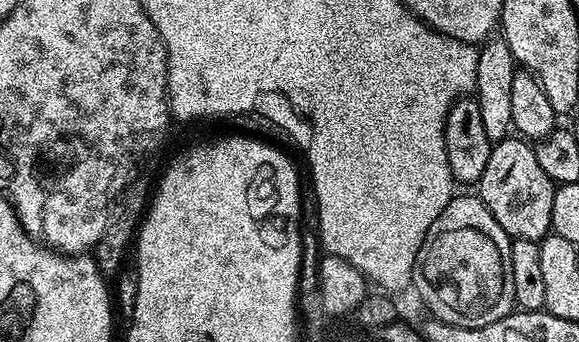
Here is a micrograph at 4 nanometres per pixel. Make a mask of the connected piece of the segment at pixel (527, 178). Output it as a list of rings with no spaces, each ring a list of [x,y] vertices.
[[[512,139],[493,143],[486,170],[482,170],[482,178],[478,182],[478,195],[490,214],[494,214],[498,226],[502,226],[513,240],[539,242],[552,232],[550,210],[554,210],[557,185],[548,177],[546,170],[542,170],[535,147],[526,139]]]

